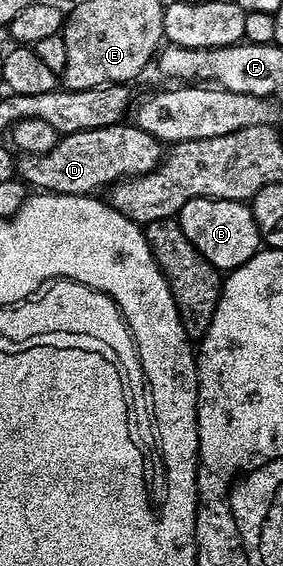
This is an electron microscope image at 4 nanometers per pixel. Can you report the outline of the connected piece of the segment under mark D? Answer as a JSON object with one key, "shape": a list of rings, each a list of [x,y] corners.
{"shape":[[[130,121],[116,125],[104,125],[104,129],[84,129],[80,133],[72,133],[59,138],[56,145],[48,153],[19,154],[16,159],[16,175],[26,184],[27,188],[37,189],[51,195],[89,195],[98,190],[109,189],[122,179],[135,179],[157,167],[164,154],[163,144],[152,133],[140,129]]]}

